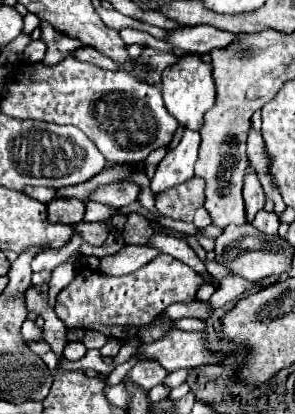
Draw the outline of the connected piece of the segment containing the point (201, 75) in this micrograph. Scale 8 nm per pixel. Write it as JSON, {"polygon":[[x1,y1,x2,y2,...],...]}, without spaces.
{"polygon":[[199,54,179,56,179,60,171,68,163,70,161,92,163,92,163,100,171,116,175,116,179,124,183,124,185,128,199,130,203,112,207,112,215,104,215,84,211,78,211,66,203,62]]}

